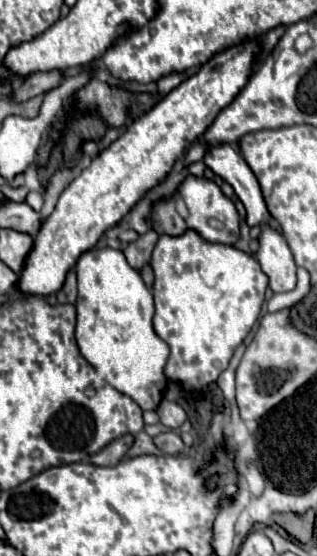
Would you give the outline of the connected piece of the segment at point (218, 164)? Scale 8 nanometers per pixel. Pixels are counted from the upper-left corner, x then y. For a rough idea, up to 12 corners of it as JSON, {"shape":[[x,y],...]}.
{"shape":[[221,143],[203,163],[235,189],[249,227],[271,221],[259,181]]}

